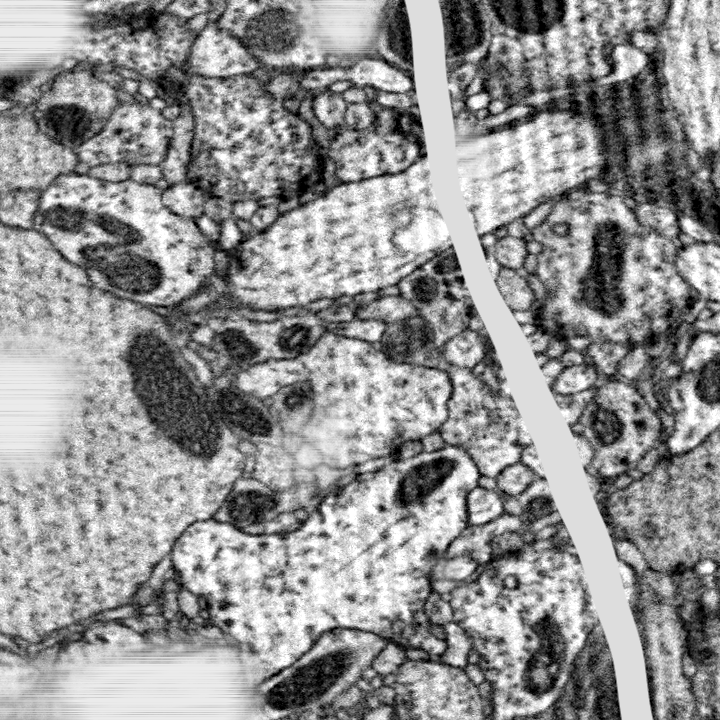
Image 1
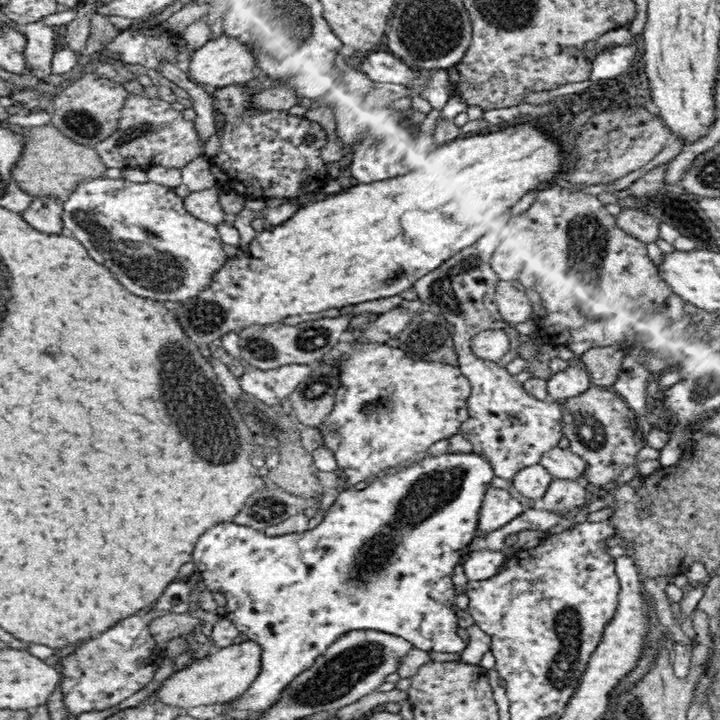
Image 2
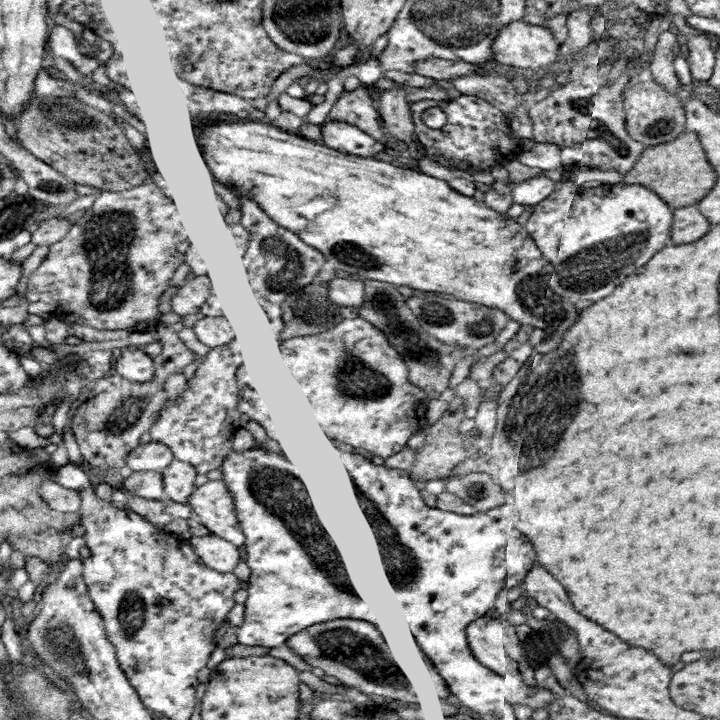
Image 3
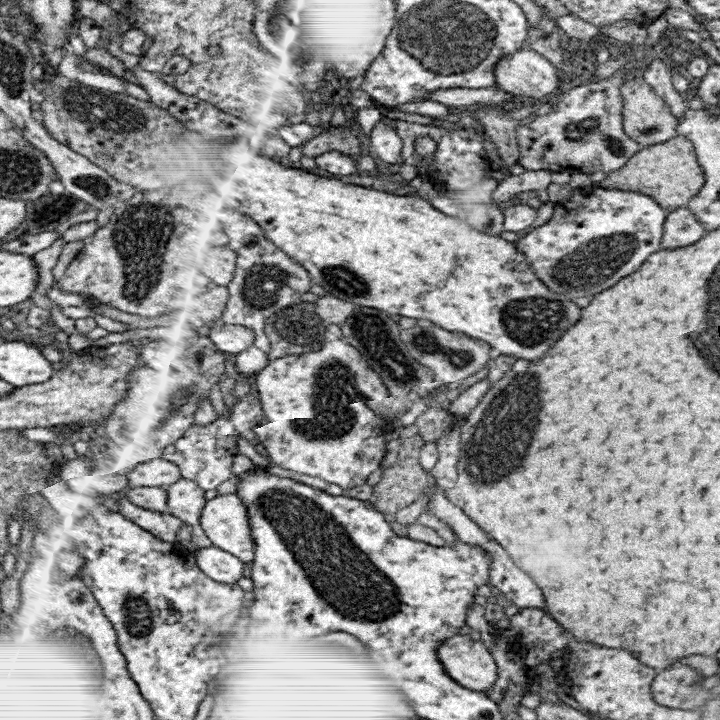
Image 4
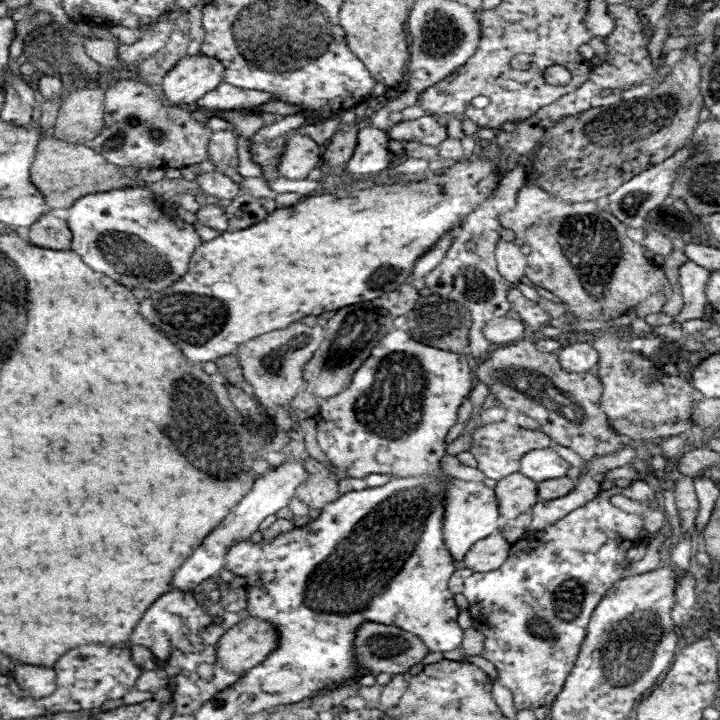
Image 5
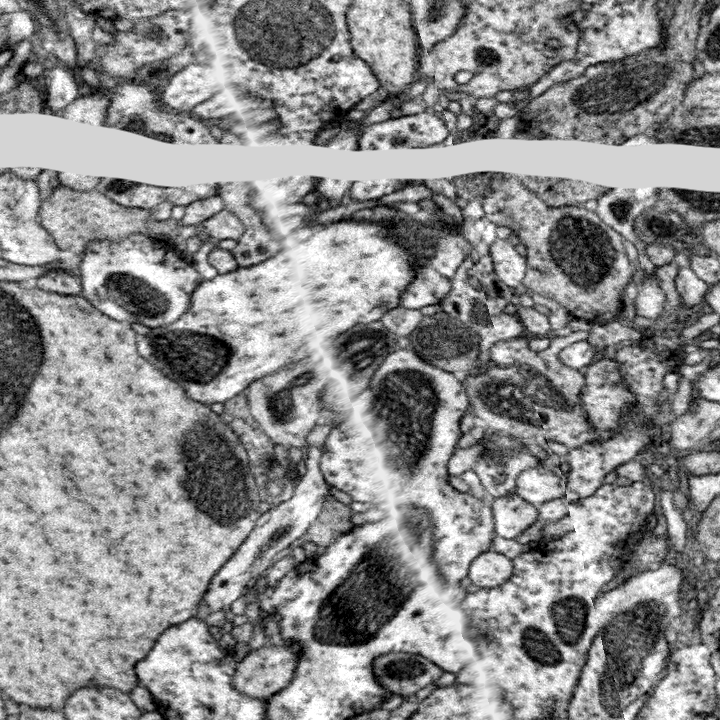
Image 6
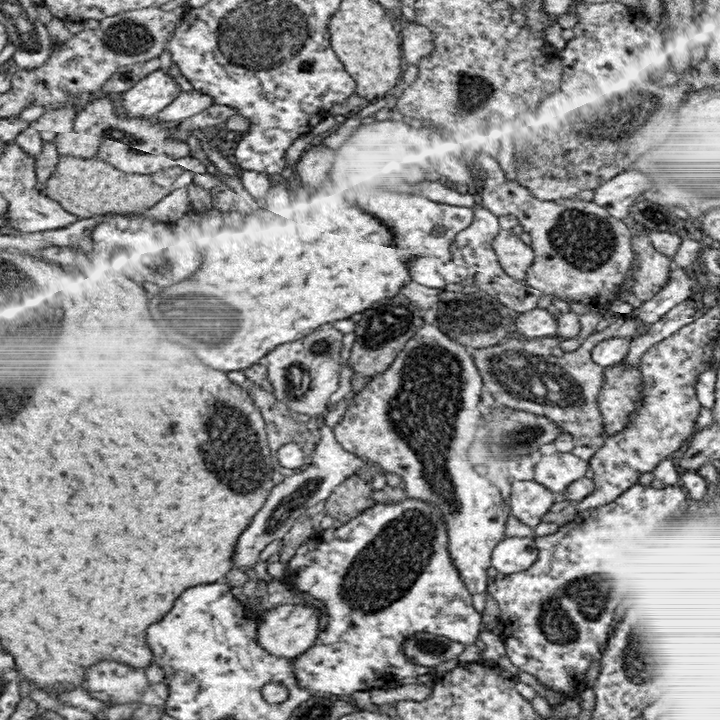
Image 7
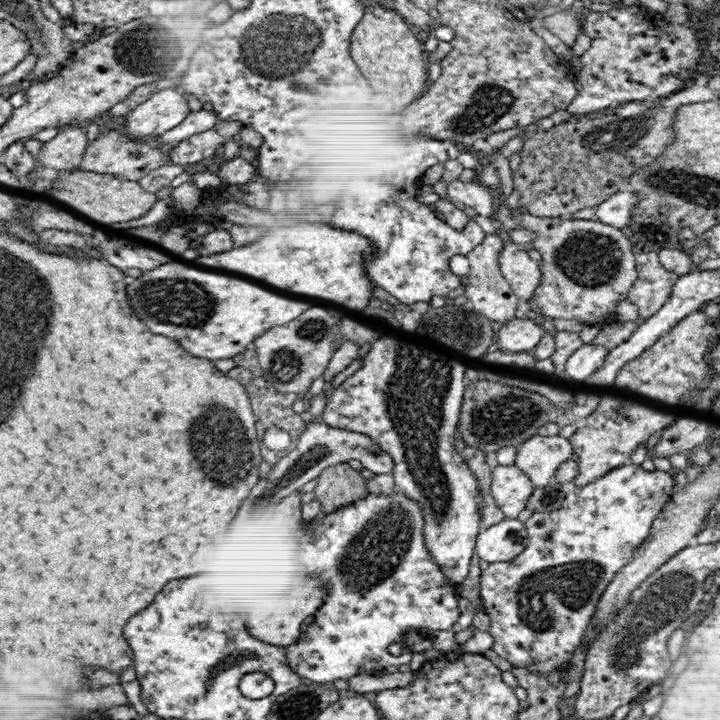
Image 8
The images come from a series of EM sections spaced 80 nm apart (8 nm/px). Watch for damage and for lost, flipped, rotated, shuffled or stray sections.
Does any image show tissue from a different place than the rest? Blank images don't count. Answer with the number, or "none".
none

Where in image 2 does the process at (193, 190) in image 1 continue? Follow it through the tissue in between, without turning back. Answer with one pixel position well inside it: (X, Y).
(205, 204)

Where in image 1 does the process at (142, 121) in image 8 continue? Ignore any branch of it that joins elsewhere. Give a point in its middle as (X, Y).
(218, 54)

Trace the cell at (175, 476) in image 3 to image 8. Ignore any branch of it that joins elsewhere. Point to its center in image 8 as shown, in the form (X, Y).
(510, 489)

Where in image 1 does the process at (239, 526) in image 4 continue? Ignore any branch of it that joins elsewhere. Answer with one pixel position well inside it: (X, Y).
(486, 507)

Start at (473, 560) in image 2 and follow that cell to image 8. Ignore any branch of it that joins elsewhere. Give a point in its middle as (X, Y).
(503, 542)

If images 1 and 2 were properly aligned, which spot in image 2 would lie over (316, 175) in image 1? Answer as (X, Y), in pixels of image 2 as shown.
(330, 176)

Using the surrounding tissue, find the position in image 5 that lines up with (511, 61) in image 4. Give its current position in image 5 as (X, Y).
(217, 57)

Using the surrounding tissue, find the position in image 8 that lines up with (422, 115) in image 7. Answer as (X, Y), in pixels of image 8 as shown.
(440, 123)

